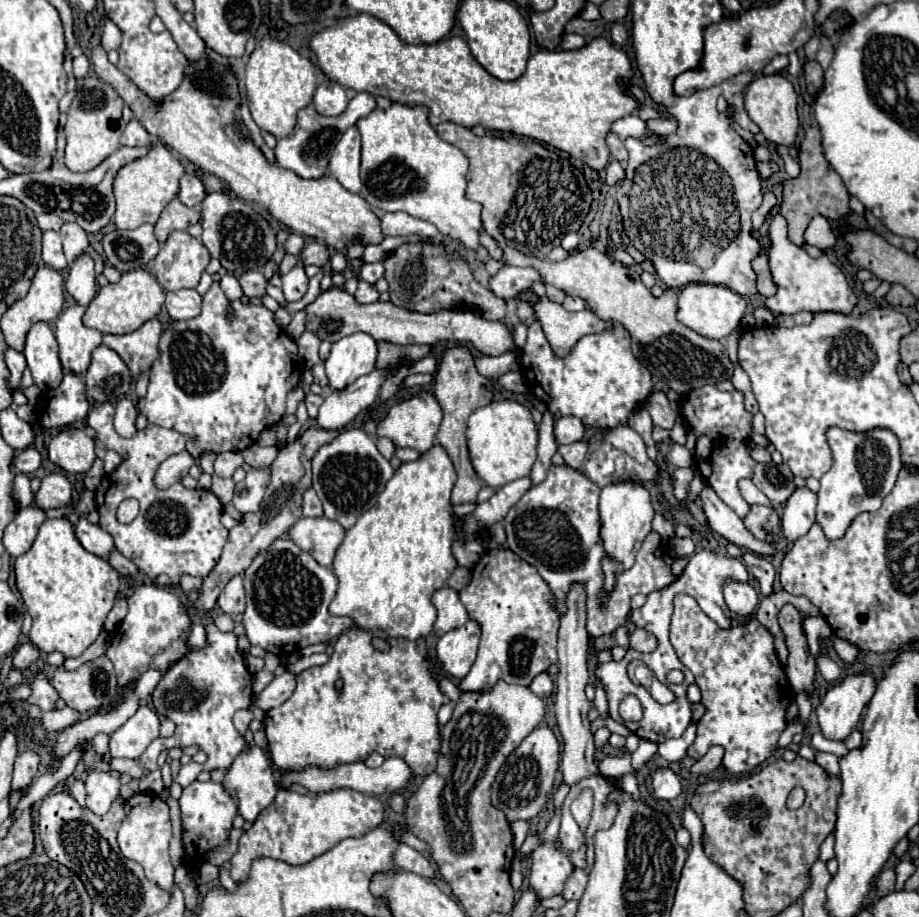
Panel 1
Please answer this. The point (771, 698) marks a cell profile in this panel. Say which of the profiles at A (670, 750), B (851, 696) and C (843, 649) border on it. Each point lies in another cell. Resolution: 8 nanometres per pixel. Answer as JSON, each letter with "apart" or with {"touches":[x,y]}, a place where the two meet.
{"A":{"touches":[693,740]},"B":"apart","C":"apart"}

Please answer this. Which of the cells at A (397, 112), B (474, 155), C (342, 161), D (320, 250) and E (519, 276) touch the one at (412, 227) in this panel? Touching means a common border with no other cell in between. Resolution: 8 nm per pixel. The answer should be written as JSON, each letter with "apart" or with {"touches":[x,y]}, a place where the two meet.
{"A":{"touches":[415,217]},"B":"apart","C":"apart","D":"apart","E":"apart"}

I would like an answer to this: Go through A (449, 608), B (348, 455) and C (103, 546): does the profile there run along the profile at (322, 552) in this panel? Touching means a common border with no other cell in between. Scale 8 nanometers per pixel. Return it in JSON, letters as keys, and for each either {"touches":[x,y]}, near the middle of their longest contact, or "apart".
{"A":"apart","B":{"touches":[334,520]},"C":"apart"}

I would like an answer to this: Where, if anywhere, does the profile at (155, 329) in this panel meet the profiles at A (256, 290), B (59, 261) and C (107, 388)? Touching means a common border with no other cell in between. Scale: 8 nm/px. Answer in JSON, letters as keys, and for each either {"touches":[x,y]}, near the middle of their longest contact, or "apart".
{"A":"apart","B":"apart","C":{"touches":[121,359]}}

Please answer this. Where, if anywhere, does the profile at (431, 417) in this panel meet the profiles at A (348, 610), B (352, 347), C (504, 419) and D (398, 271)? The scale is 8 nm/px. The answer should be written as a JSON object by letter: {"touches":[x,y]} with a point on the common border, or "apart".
{"A":{"touches":[430,449]},"B":"apart","C":"apart","D":"apart"}

